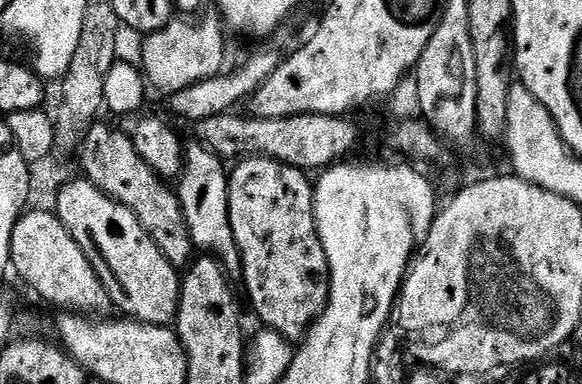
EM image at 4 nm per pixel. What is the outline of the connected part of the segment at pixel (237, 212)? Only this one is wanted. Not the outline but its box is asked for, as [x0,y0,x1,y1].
[228,158,328,340]

